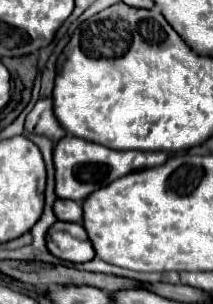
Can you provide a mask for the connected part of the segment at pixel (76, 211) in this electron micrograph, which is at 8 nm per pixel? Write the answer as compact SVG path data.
M57 200L53 206L53 212L57 220L63 222L81 222L83 220L83 204L75 200Z

